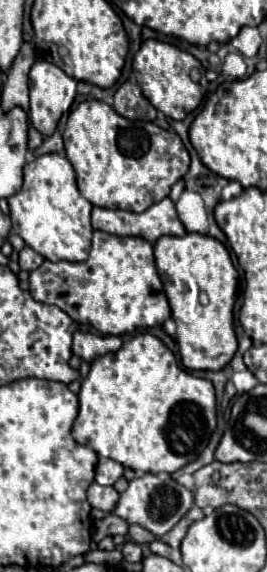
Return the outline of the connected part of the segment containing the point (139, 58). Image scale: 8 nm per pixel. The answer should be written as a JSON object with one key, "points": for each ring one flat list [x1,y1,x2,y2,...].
{"points":[[147,40,141,44,139,52,133,58,133,74,137,78,137,84,141,86,145,98,165,116,173,118,173,120,185,120,187,114,191,114,203,100,205,92,203,86,193,82,189,72,191,68,203,68,201,62,185,52,179,50,173,44,161,42,161,40]]}

